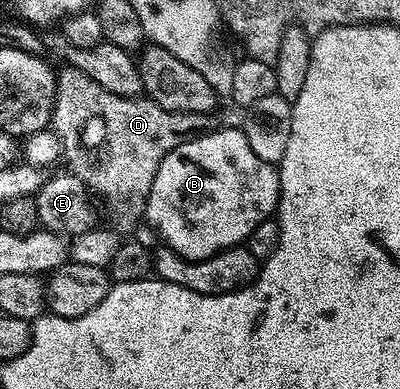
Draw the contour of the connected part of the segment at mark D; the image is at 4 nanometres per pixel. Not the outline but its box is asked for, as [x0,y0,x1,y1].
[50,68,208,230]

